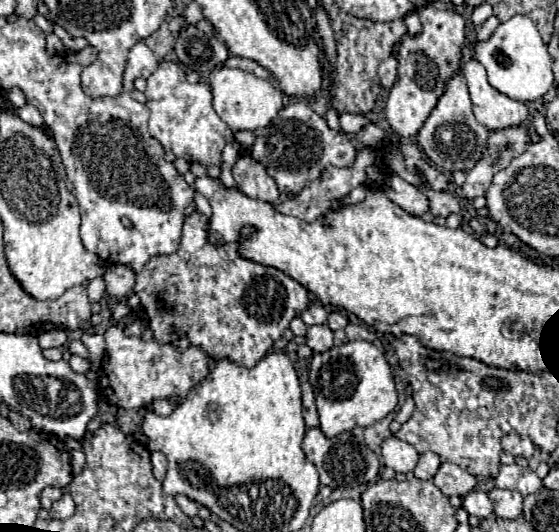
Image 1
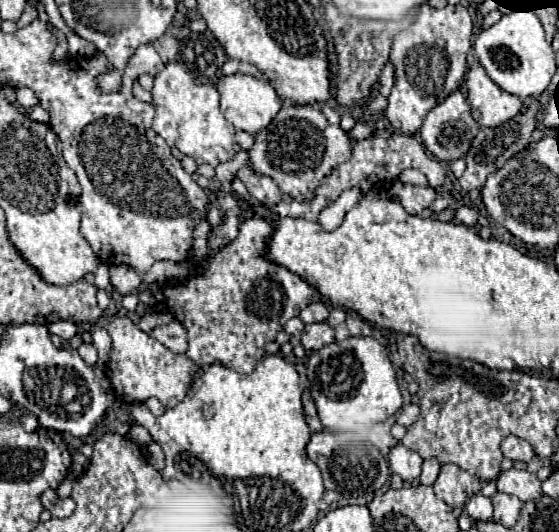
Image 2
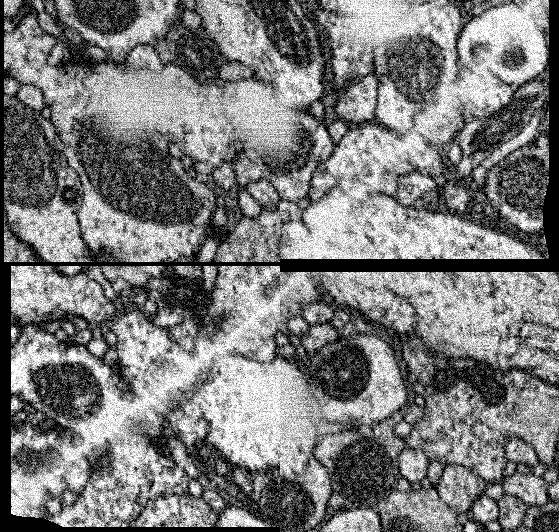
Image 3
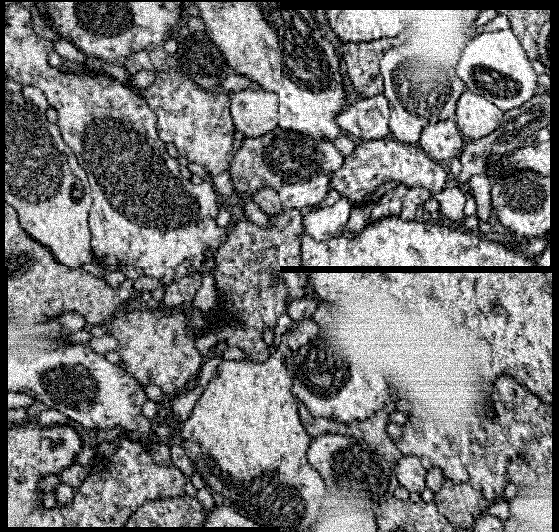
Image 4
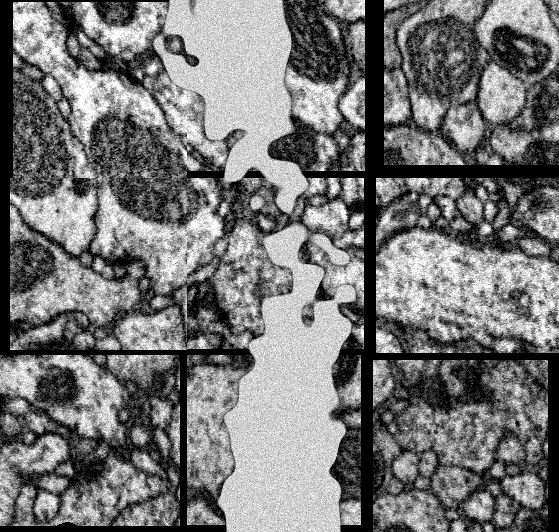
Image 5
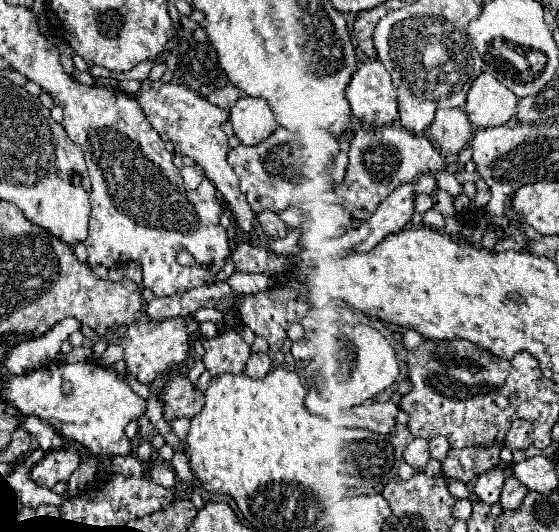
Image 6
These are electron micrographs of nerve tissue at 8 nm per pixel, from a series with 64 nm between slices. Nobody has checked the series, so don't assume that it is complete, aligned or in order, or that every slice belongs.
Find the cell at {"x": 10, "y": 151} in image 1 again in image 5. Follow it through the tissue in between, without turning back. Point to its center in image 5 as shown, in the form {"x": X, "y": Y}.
{"x": 32, "y": 163}

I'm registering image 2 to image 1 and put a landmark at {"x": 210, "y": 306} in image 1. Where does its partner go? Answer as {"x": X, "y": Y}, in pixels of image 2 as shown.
{"x": 208, "y": 311}

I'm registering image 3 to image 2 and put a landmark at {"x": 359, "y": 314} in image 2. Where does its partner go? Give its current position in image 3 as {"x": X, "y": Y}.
{"x": 363, "y": 315}

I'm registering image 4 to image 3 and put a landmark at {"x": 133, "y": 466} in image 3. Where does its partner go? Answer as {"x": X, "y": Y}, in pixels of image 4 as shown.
{"x": 130, "y": 466}

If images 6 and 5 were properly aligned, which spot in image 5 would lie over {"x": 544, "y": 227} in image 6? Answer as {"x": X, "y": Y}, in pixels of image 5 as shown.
{"x": 557, "y": 234}

